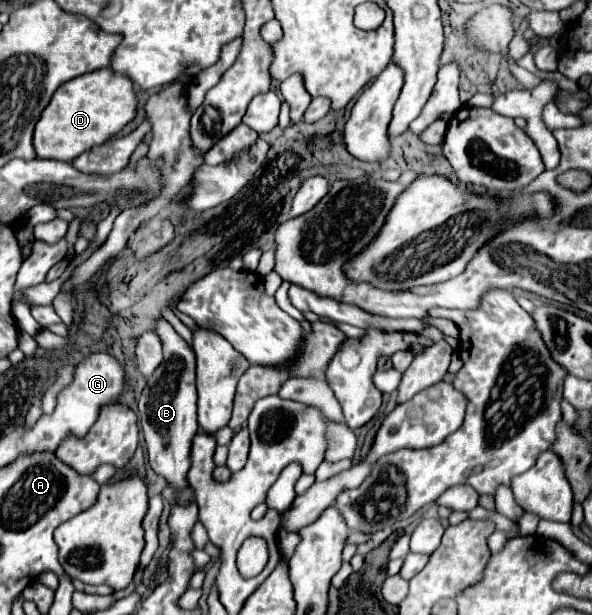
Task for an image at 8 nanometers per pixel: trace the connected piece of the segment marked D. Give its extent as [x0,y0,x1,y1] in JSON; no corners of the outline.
[33,67,137,161]

